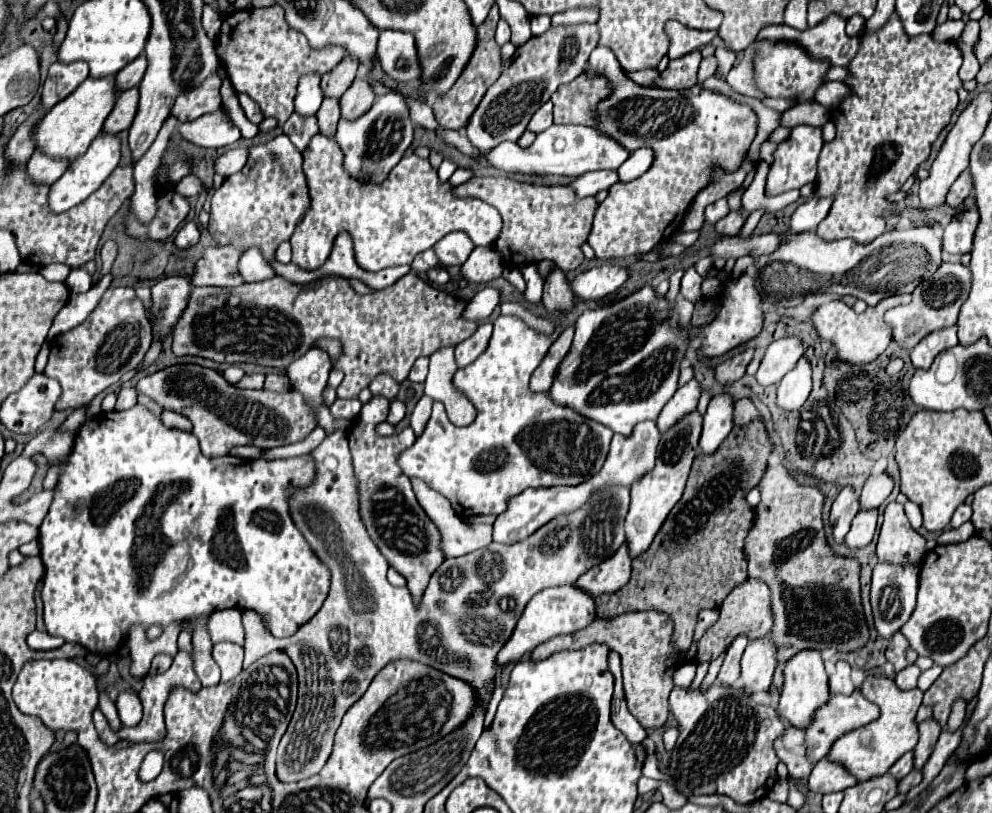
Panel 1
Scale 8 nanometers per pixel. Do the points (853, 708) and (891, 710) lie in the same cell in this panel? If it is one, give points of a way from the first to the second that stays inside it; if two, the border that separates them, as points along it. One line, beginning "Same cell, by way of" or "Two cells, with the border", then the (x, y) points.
Two cells, with the border (834, 743), (844, 734), (848, 734), (848, 732), (857, 730), (862, 726), (867, 726), (880, 717), (880, 707), (864, 698), (859, 689)

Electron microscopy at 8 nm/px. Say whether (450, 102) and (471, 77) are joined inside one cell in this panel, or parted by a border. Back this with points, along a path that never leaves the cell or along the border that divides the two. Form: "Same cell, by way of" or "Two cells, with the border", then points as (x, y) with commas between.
Same cell, by way of (454, 91)

